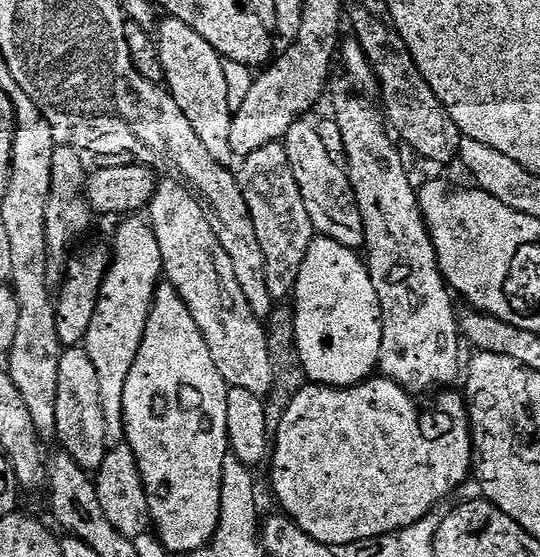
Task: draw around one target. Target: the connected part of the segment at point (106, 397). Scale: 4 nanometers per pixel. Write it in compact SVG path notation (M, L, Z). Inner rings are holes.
M130 215L114 233L112 260L104 279L102 295L98 300L92 327L84 342L86 354L96 367L100 379L100 403L104 407L106 440L111 446L123 444L126 436L122 408L124 407L124 383L128 383L128 371L136 363L136 355L144 339L150 308L154 306L154 293L163 280L160 243L156 243L154 228L149 220Z

